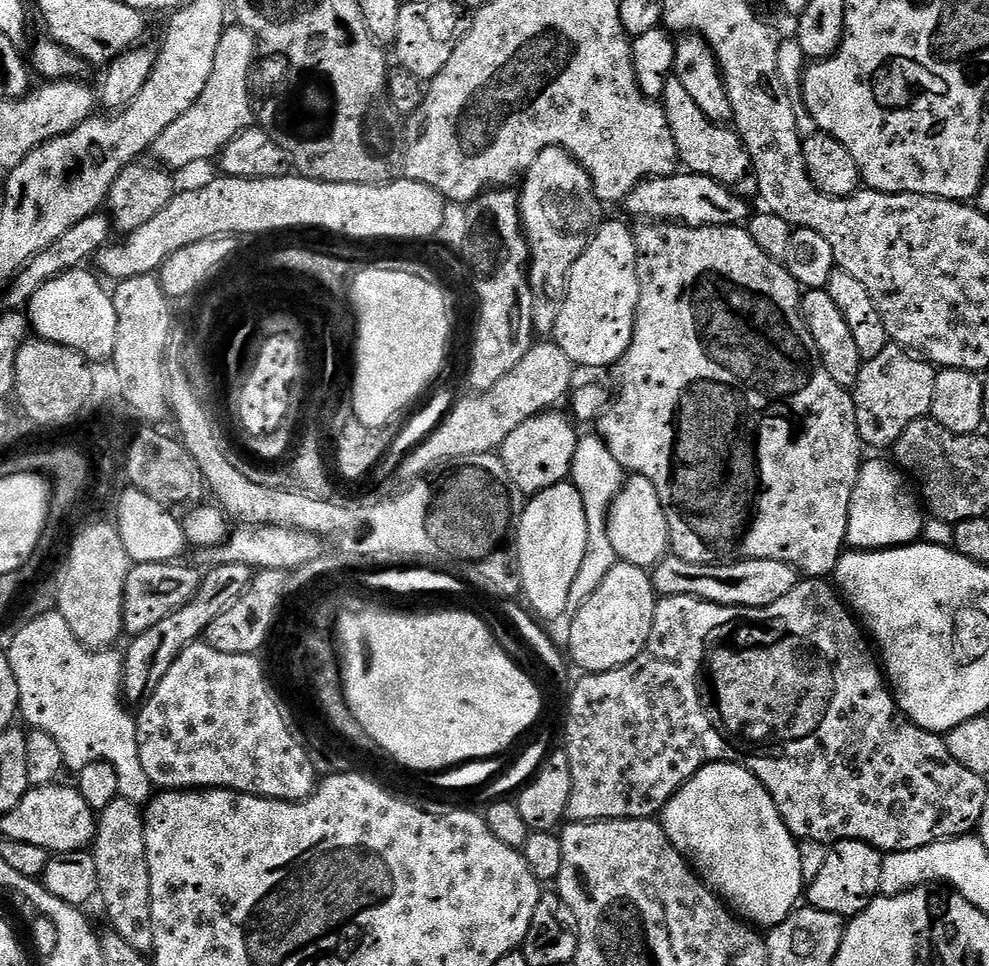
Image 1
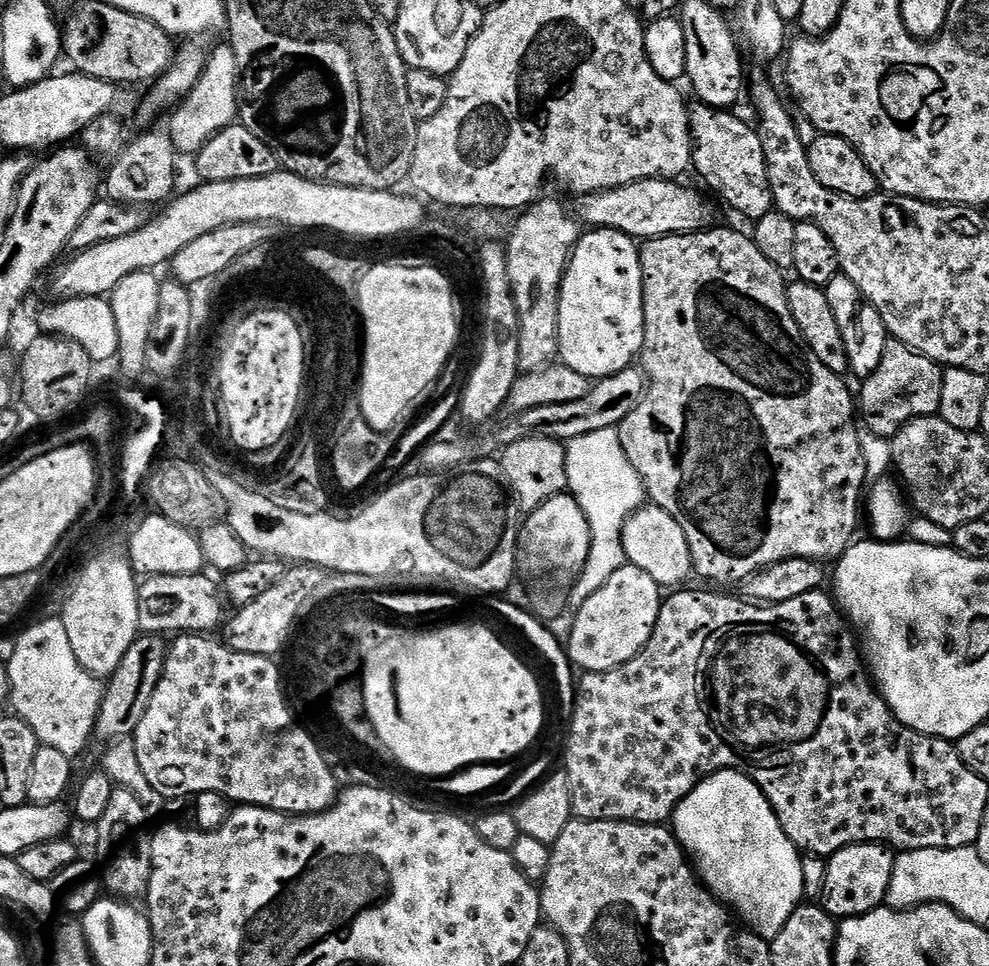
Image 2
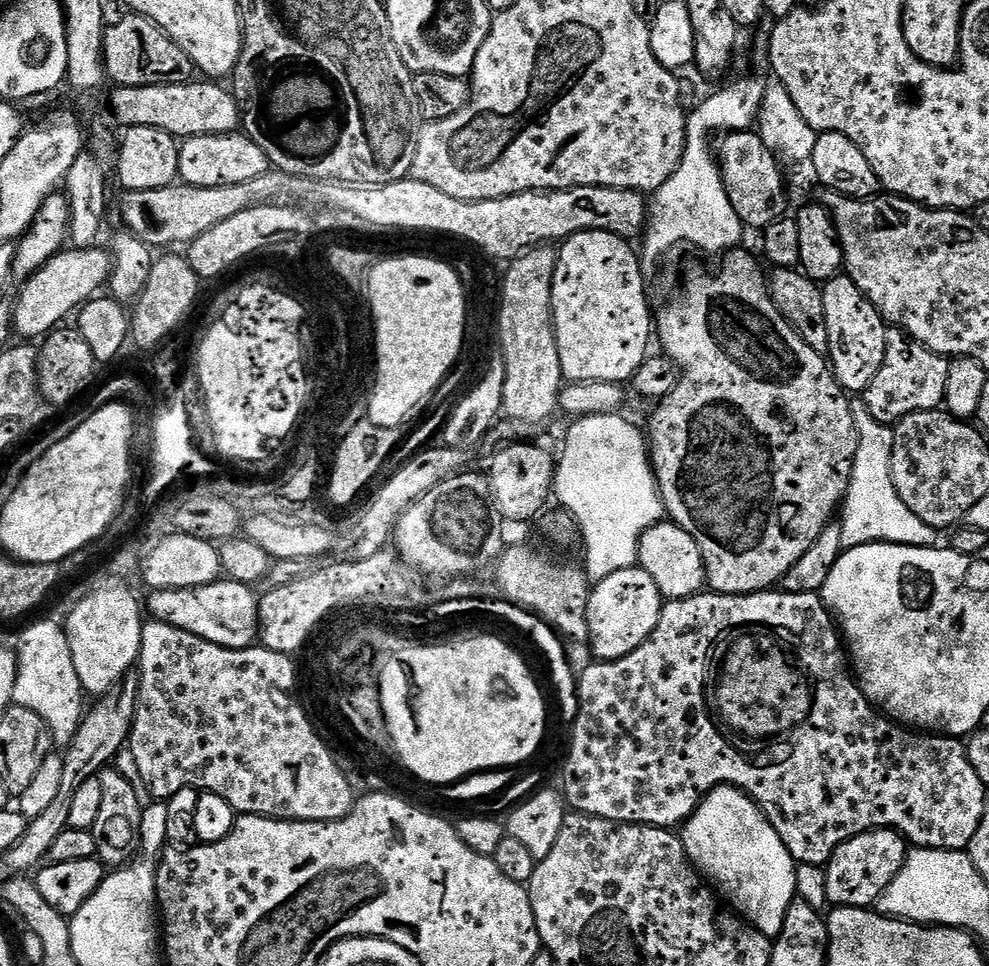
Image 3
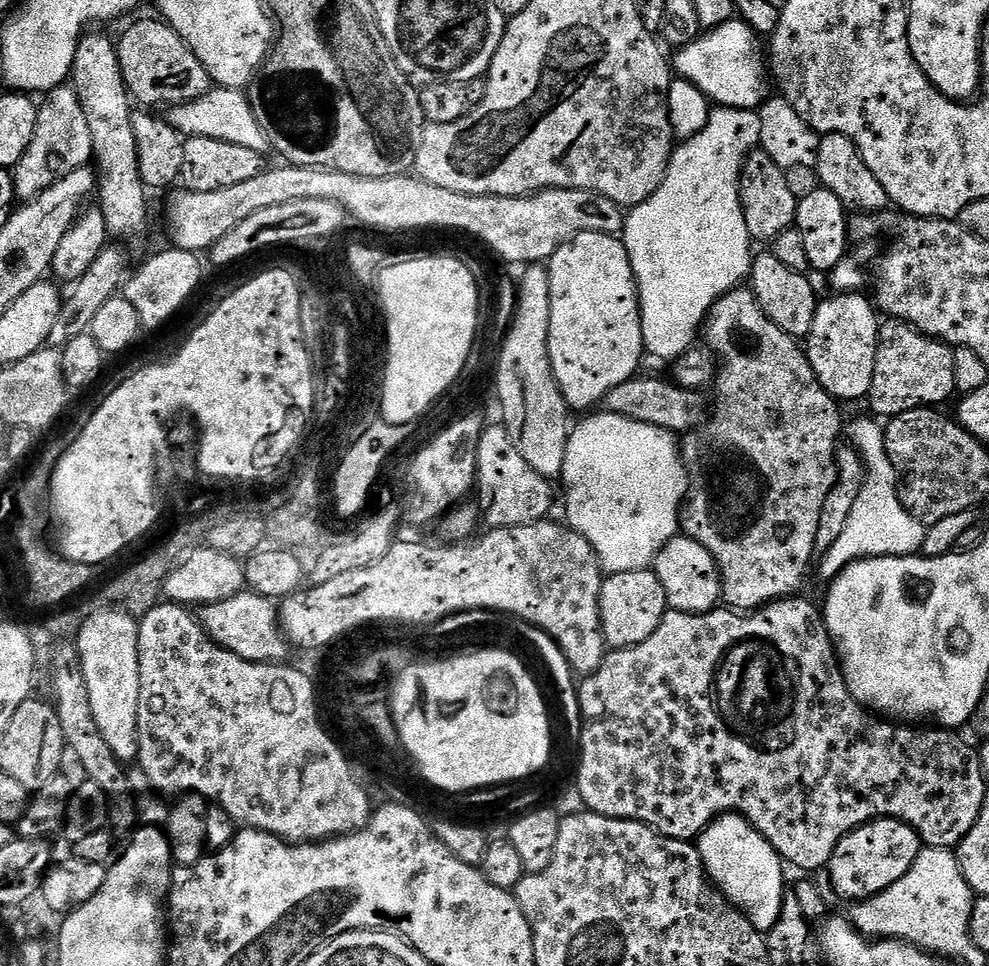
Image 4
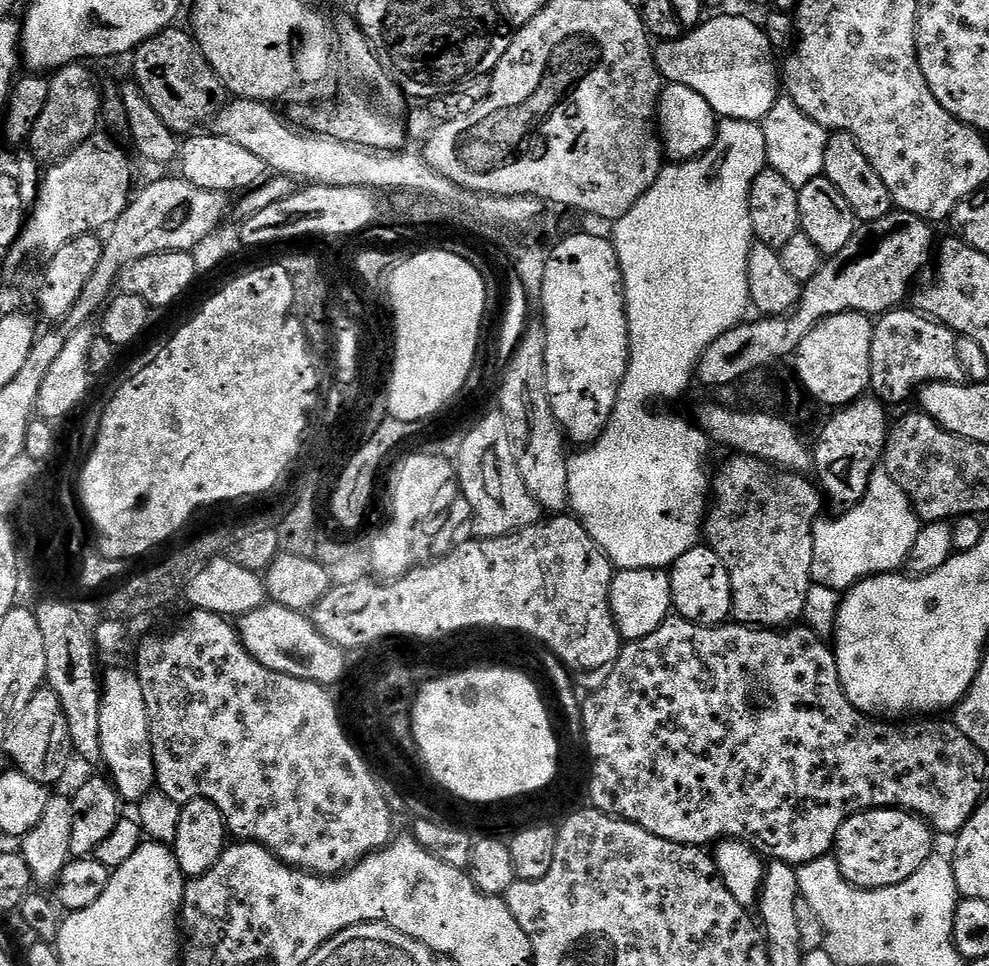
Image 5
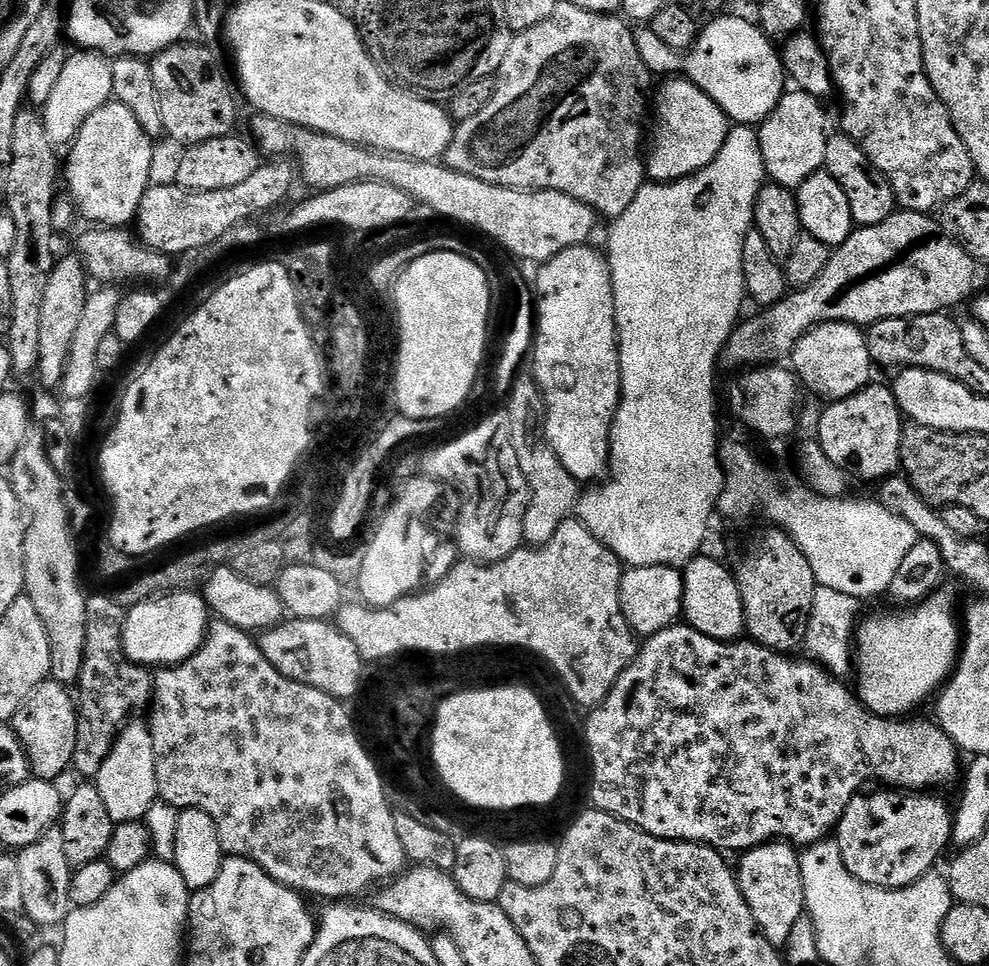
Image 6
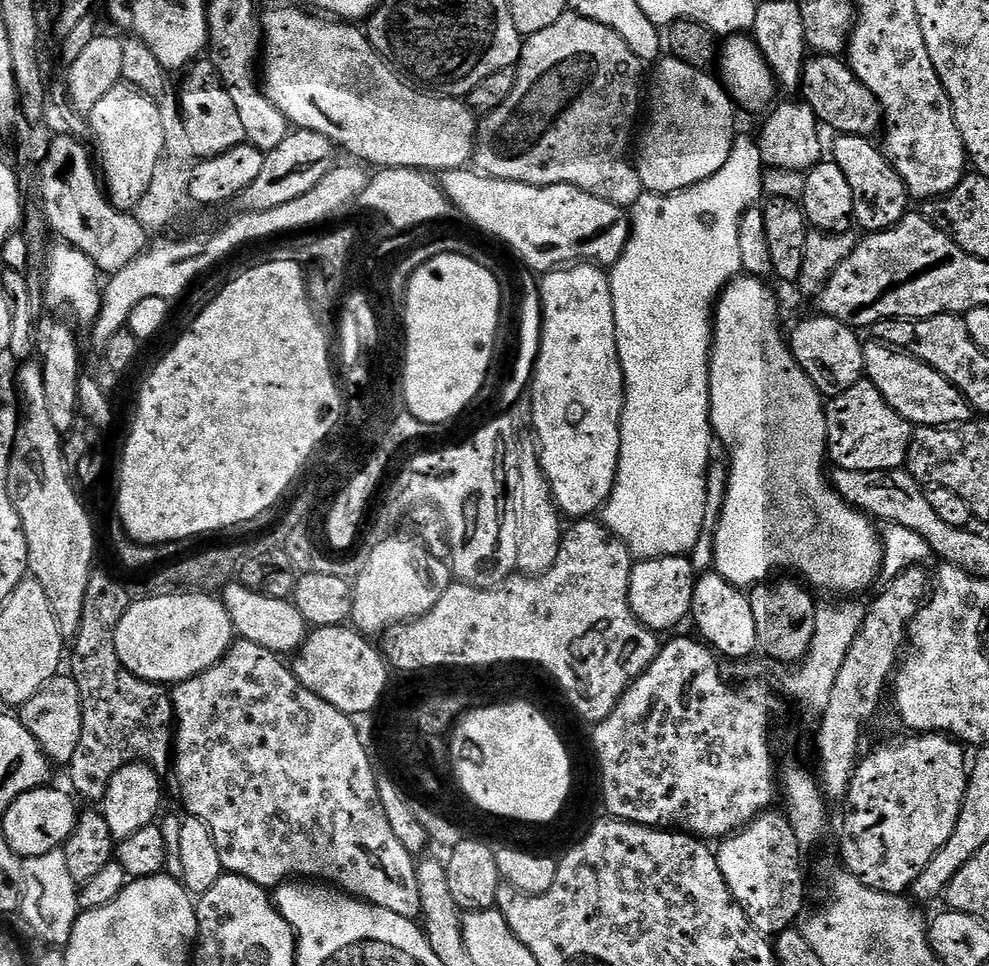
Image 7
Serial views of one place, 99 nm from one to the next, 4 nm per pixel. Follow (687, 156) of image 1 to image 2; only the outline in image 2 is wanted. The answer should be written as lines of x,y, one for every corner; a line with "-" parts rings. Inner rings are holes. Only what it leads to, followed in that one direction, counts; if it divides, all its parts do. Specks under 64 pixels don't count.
696,102
688,109
688,130
692,137
692,168
704,179
704,184
712,192
717,192
734,211
745,216
748,222
755,222
767,212
773,211
770,178
766,174
766,153
762,151
759,131
752,128
737,113
723,108
711,108

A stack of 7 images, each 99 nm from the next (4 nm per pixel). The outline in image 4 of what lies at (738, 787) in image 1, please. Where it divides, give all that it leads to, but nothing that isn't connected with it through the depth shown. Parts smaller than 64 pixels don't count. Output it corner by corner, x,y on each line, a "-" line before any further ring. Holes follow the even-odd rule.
739,814
717,816
698,837
700,857
709,880
760,932
768,933
778,922
786,895
786,865
764,835

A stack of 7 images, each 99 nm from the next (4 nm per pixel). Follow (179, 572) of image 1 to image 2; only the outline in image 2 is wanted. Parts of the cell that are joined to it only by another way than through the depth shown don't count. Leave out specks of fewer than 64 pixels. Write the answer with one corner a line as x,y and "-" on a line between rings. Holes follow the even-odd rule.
170,574
169,576
147,577
138,587
138,622
141,633
159,634
212,634
225,623
225,597
219,583
212,581
208,574

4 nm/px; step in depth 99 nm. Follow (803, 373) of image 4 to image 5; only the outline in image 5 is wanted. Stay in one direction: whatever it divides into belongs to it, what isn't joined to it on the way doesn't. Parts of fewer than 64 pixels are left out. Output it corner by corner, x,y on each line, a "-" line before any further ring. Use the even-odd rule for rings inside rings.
732,454
729,457
710,484
710,492
714,502
716,498
716,505
711,505
703,523
703,539
707,547
712,548
718,558
722,558
730,574
732,611
739,623
769,630
780,630
785,626
795,625
803,617
806,594
810,594
813,586
812,530
821,515
821,489
813,481
812,485
807,475
777,471
771,464
753,456

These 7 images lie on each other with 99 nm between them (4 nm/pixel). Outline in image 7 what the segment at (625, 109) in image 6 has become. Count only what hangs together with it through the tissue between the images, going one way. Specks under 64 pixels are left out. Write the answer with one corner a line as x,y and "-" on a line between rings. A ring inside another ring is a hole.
567,11
558,22
546,30
539,31
538,34
527,37
520,45
520,59
515,65
516,81
510,90
510,94
498,110
483,113
482,119
476,126
476,138
472,145
471,163
475,171
493,176
499,180
509,180
510,182
522,182
523,184
533,184
534,186
554,186
555,184
569,184
578,186
578,190
586,190
586,194
594,194
594,198
602,198
614,206
628,210
633,204
638,202
642,195
642,185
640,176
636,172
633,161
628,160
628,143
632,140
632,127
636,124
636,115
642,112
642,88
640,92
640,68
642,62
622,42
618,34
610,26
602,26
602,22
594,22
585,16
579,16
577,12

